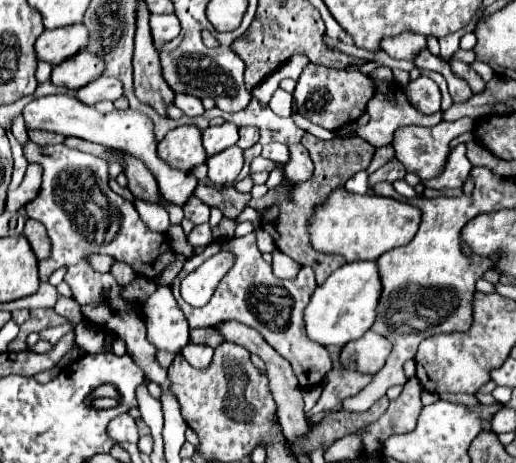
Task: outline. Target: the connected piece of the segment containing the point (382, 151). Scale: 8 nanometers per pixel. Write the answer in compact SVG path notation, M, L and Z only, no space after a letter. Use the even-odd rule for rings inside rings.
M385 145L385 147L379 147L377 151L375 151L375 155L373 155L373 161L371 161L371 165L367 167L367 173L373 173L373 171L377 171L379 167L383 167L387 161L391 161L393 159L393 147L391 145Z

